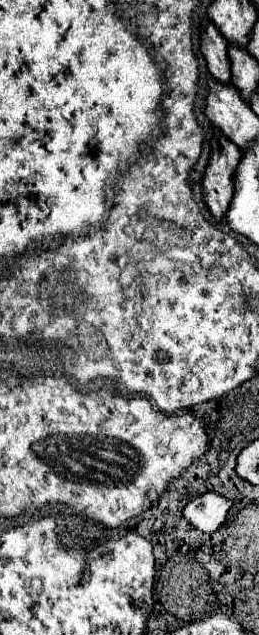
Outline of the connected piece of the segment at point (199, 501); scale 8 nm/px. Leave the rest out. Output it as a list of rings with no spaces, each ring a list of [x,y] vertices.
[[[204,493],[186,505],[182,515],[198,531],[212,533],[226,521],[230,507],[232,503],[226,497],[218,493]]]

